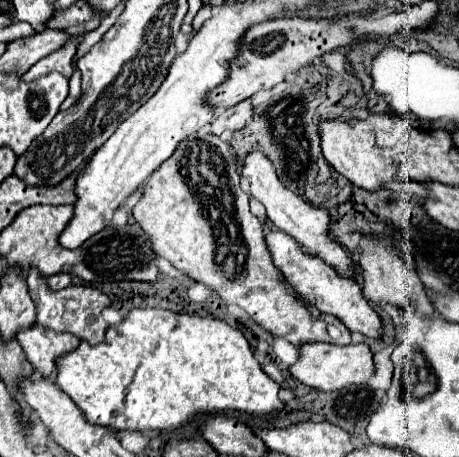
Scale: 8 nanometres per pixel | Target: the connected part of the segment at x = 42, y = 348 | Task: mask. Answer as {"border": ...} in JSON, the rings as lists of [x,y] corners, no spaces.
{"border":[[[34,324],[30,330],[18,332],[16,340],[26,352],[28,362],[44,378],[54,378],[56,360],[76,350],[76,344],[80,344],[80,340],[68,332],[52,332],[52,330],[40,328],[38,324]]]}

